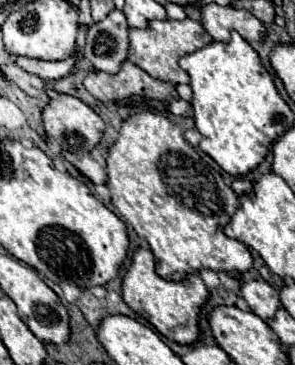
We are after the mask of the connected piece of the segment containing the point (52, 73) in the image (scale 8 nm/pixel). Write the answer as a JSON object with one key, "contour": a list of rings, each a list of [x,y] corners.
{"contour":[[[74,56],[66,58],[62,62],[42,62],[42,60],[34,60],[34,58],[16,58],[16,64],[26,70],[28,74],[36,74],[42,80],[58,80],[64,78],[72,72],[74,68]]]}

